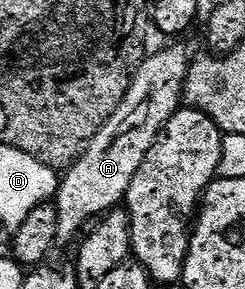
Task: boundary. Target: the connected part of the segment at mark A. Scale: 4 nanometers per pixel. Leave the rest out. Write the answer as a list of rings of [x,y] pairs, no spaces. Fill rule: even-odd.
[[[173,46],[170,50],[161,50],[158,54],[152,54],[150,53],[137,69],[127,88],[127,96],[123,96],[119,108],[115,108],[115,112],[105,121],[103,128],[99,128],[97,135],[90,140],[89,147],[72,166],[64,171],[60,179],[55,195],[58,243],[69,242],[73,237],[76,239],[82,233],[81,225],[88,218],[96,219],[98,216],[104,216],[124,203],[127,188],[131,180],[135,180],[135,172],[139,172],[139,164],[143,164],[146,152],[157,141],[165,122],[171,120],[171,116],[182,105],[185,74],[189,71],[190,55],[185,55],[185,50],[181,46]]]

